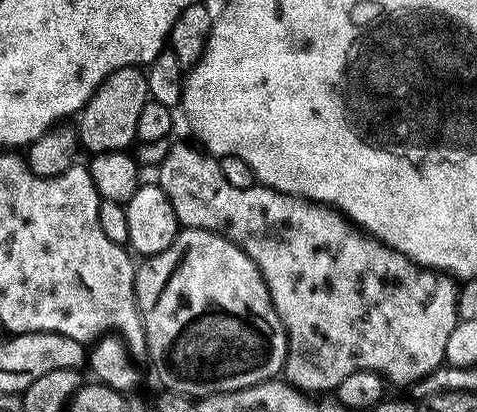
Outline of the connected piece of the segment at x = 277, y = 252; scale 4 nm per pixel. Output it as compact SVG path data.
M175 142L171 146L168 157L164 157L164 161L156 169L156 175L158 175L156 182L159 187L164 189L168 201L172 201L172 209L183 228L195 227L205 231L223 231L226 238L233 241L241 251L248 253L248 257L252 257L252 261L260 269L260 273L268 285L272 305L286 330L285 382L303 393L313 393L312 391L333 392L340 385L340 381L344 381L344 377L352 377L352 373L357 371L374 371L381 375L383 380L389 381L391 384L394 382L398 387L406 387L409 383L410 386L417 385L421 379L428 377L446 363L448 337L452 337L452 329L456 329L459 321L458 293L460 287L449 274L414 262L396 248L390 247L389 244L375 238L374 235L363 231L341 211L330 205L315 202L313 199L301 199L299 195L286 195L282 191L273 191L271 187L261 185L255 185L248 189L236 189L236 185L228 185L224 173L220 173L218 159L205 150L199 149L197 146L194 147L189 147L186 143Z

